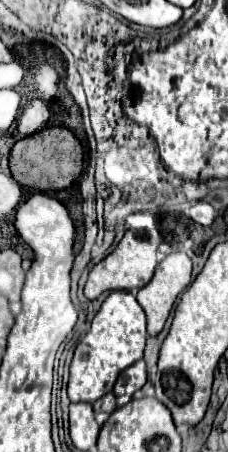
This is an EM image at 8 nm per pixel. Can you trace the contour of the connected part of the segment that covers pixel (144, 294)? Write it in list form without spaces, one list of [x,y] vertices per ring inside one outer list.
[[[175,252],[157,264],[151,282],[137,292],[137,302],[147,314],[147,332],[151,336],[157,336],[163,330],[177,296],[189,282],[191,260],[185,252]]]

